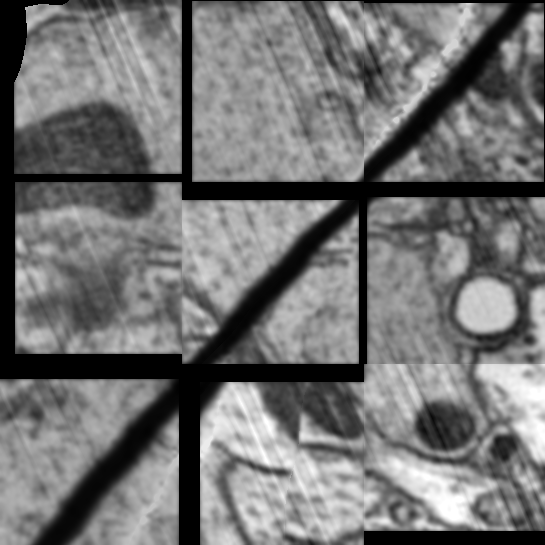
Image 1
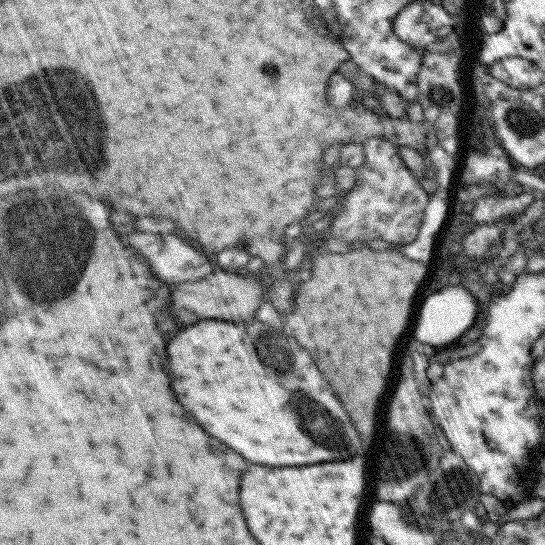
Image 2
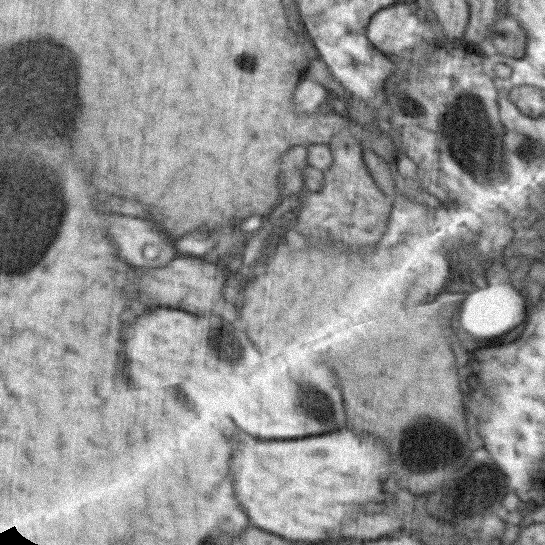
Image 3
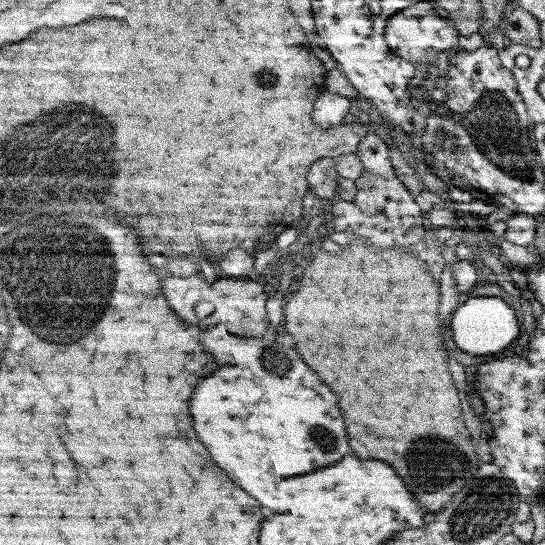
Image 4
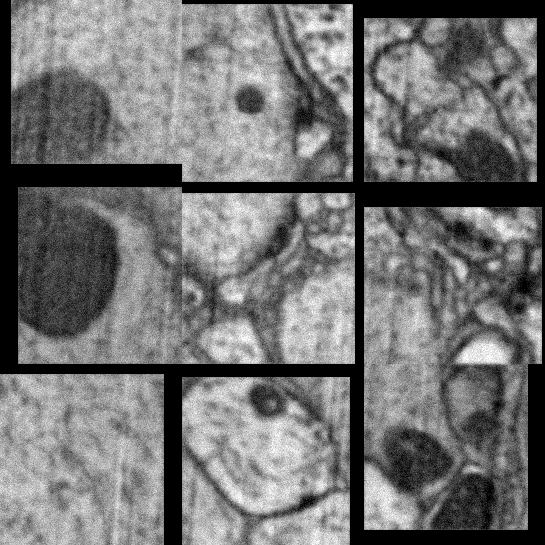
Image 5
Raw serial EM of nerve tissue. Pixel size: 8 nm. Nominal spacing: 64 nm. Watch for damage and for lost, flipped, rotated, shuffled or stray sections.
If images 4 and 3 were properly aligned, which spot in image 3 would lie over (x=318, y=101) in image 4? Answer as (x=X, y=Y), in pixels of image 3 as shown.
(x=296, y=90)

